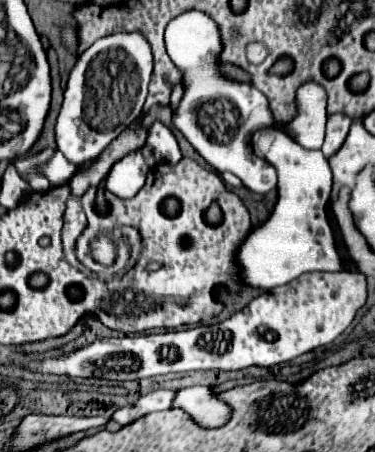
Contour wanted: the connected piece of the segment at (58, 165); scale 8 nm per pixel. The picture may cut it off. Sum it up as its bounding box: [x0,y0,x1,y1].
[37,151,77,185]

